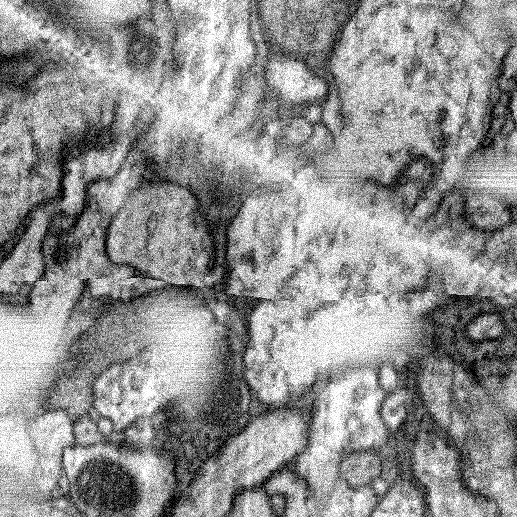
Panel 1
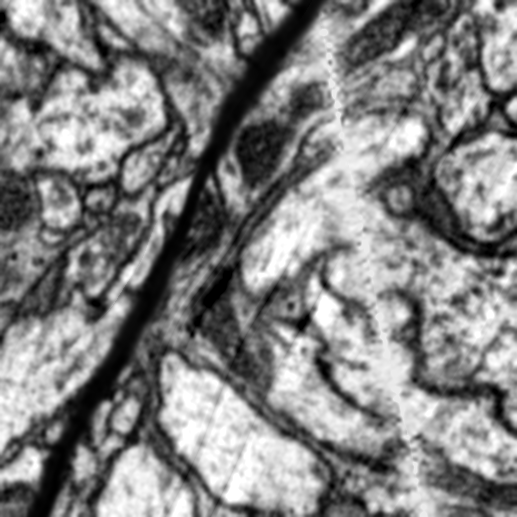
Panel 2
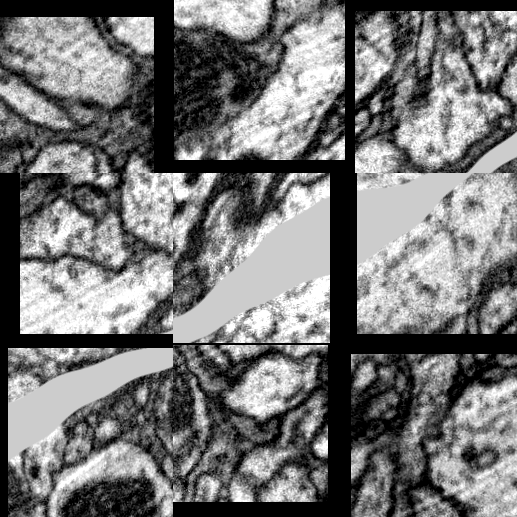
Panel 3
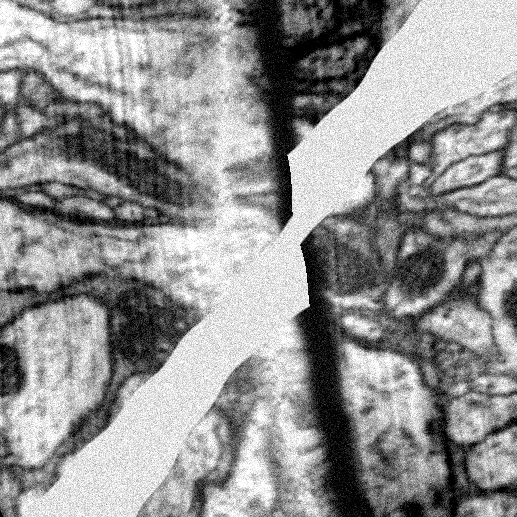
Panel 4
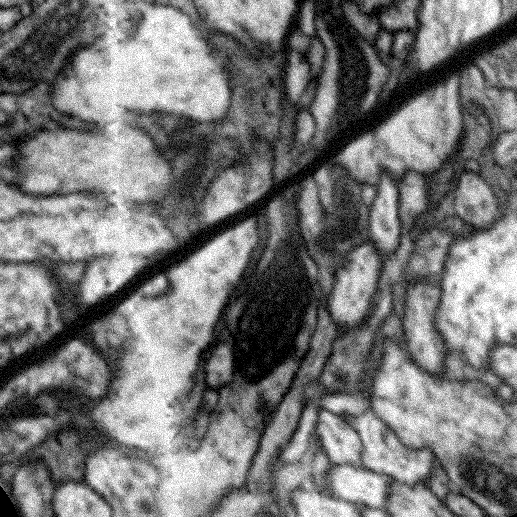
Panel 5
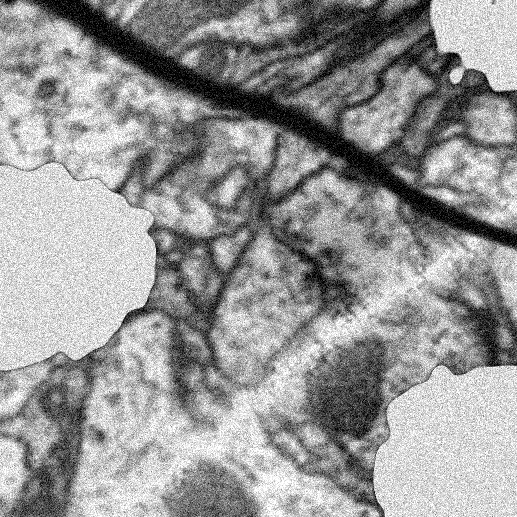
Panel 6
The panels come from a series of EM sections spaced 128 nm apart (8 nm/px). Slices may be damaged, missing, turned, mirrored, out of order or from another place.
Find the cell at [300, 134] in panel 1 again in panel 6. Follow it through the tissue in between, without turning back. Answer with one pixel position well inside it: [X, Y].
[163, 239]

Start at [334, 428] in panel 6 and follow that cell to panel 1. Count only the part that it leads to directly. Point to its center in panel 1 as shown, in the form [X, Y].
[133, 391]

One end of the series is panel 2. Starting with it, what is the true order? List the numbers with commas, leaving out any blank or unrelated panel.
2, 5, 4, 3, 1, 6

